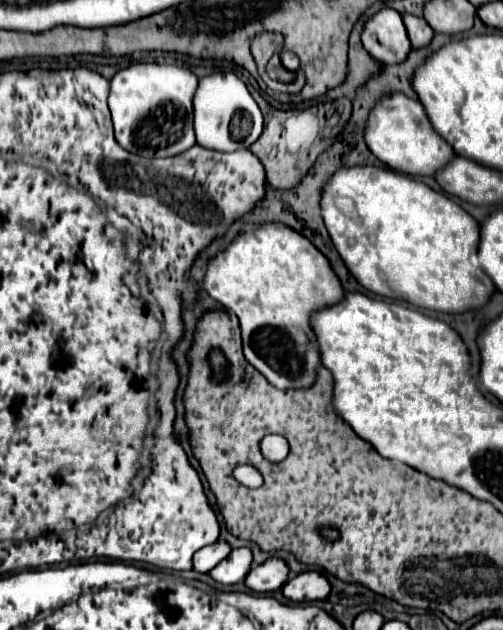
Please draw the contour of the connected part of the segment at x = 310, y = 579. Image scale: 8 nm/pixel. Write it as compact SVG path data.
M304 571L286 583L282 587L282 593L286 599L296 603L318 601L326 599L326 595L330 593L330 583L318 571Z

